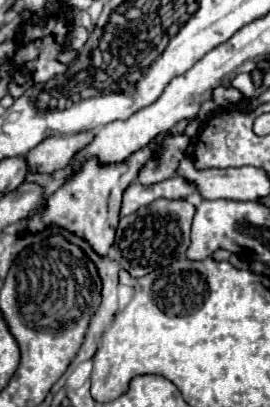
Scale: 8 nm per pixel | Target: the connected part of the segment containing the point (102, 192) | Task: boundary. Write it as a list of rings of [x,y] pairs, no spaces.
[[[165,134],[157,136],[149,148],[135,152],[133,156],[129,156],[125,162],[119,164],[111,164],[111,166],[99,166],[97,160],[87,160],[83,164],[83,168],[79,172],[75,172],[73,178],[69,178],[55,194],[51,194],[47,198],[47,208],[43,208],[43,212],[35,212],[27,218],[27,226],[23,232],[43,232],[45,228],[57,226],[63,228],[79,238],[83,238],[85,242],[89,242],[89,246],[101,256],[105,258],[109,254],[109,248],[115,240],[115,230],[117,230],[117,220],[119,220],[119,206],[121,206],[121,194],[123,190],[137,178],[139,168],[153,156],[153,150],[159,146],[161,138]]]

